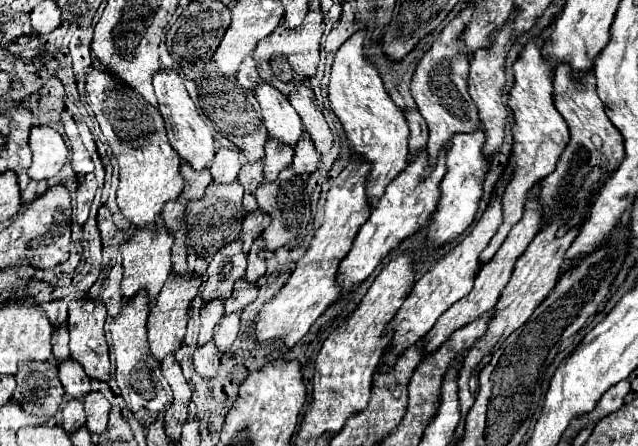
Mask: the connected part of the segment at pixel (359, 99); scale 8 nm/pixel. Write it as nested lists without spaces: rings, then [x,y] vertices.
[[[363,28],[363,30],[357,30],[351,38],[347,38],[341,44],[331,66],[331,80],[329,80],[327,92],[329,92],[331,108],[345,128],[353,154],[373,164],[367,178],[367,198],[373,204],[381,198],[385,186],[407,164],[409,126],[403,110],[387,94],[379,74],[379,66],[365,52],[365,36],[367,36],[367,30]]]

